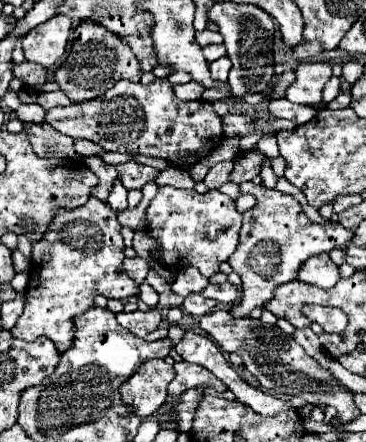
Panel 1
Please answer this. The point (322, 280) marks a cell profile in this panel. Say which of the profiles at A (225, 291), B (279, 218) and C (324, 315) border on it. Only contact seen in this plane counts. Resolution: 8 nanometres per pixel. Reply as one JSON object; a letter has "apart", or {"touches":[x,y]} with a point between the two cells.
{"A":"apart","B":{"touches":[307,258]},"C":"apart"}

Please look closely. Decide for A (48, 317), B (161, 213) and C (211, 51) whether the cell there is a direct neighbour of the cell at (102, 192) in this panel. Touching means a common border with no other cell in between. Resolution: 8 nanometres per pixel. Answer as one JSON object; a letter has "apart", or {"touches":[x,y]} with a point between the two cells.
{"A":{"touches":[99,199]},"B":"apart","C":"apart"}

